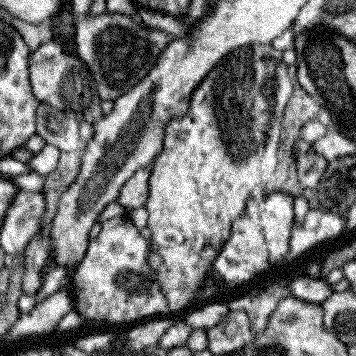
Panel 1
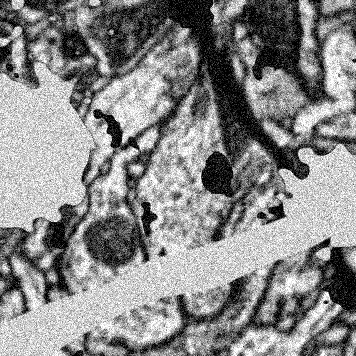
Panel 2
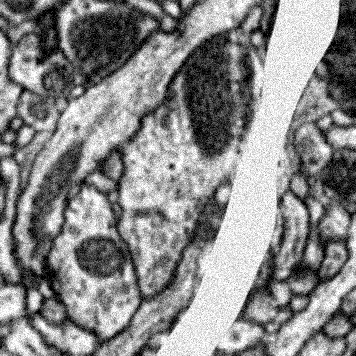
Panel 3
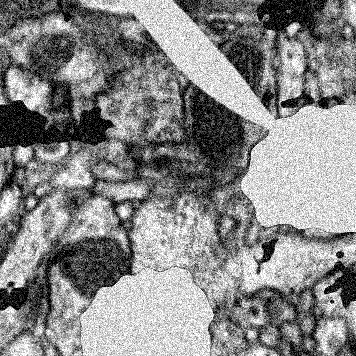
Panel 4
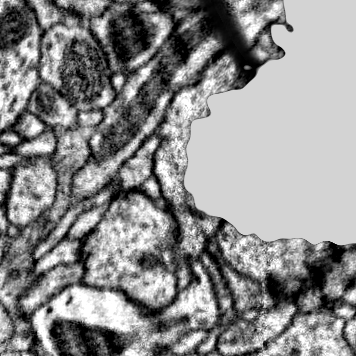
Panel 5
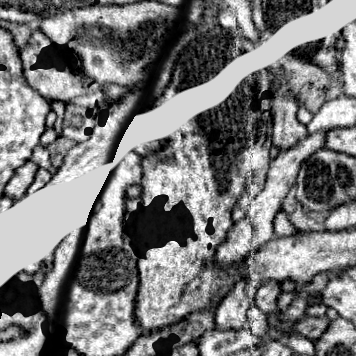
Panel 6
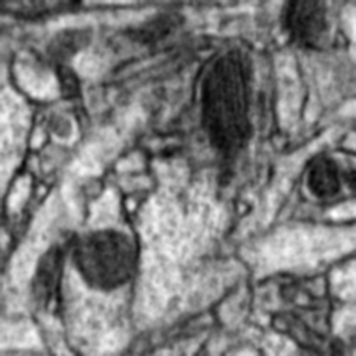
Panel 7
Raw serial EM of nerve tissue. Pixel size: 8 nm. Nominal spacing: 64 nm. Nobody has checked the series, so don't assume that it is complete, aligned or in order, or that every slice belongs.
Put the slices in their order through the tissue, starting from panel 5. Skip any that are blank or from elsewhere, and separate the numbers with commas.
5, 1, 3, 2, 6, 7, 4

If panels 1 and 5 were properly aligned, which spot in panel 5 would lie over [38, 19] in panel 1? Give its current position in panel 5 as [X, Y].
[48, 3]

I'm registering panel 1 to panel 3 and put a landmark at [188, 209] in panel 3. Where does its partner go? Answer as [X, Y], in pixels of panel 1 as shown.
[215, 233]

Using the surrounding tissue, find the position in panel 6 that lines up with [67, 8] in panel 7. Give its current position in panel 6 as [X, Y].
[74, 3]

